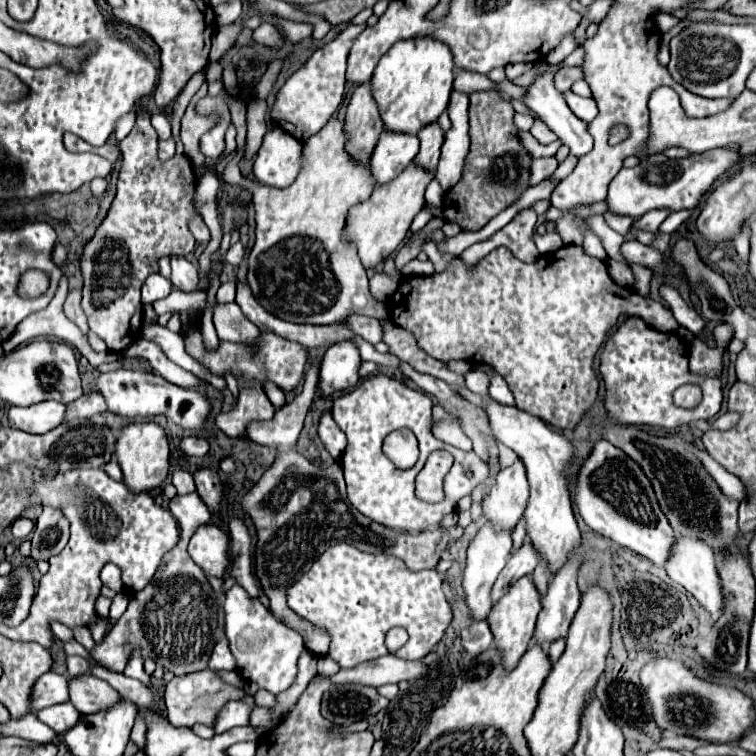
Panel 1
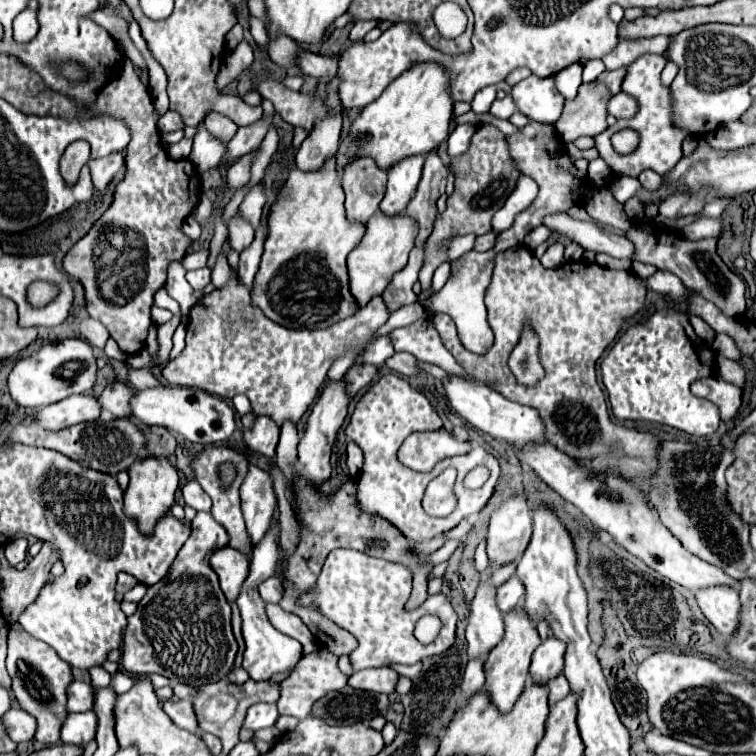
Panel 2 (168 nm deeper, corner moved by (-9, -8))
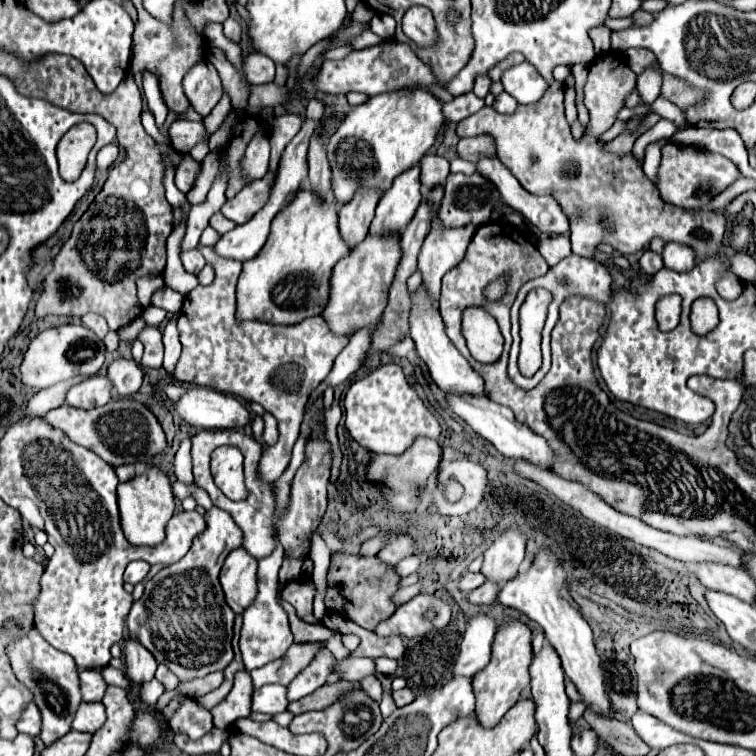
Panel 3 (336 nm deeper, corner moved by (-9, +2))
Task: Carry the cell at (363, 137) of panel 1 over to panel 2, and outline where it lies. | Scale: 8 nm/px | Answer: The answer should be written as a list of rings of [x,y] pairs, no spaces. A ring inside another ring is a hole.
[[[358,158],[350,162],[342,176],[346,194],[346,216],[350,222],[368,224],[370,216],[378,212],[378,204],[386,192],[386,172],[376,170],[376,162]]]

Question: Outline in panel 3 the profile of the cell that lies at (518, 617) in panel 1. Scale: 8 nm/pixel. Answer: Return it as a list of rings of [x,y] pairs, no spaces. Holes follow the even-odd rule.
[[[510,620],[502,622],[496,634],[496,640],[492,644],[492,658],[486,668],[482,668],[474,676],[474,692],[476,692],[476,716],[484,726],[496,726],[502,716],[518,702],[520,692],[528,686],[528,666],[532,660],[532,630],[520,622]]]

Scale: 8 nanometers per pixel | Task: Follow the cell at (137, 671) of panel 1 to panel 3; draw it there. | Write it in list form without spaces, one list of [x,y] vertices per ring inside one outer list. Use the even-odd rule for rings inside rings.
[[[182,698],[180,708],[176,708],[172,720],[172,728],[178,728],[180,732],[188,734],[190,740],[198,740],[208,730],[212,730],[212,714],[208,708],[204,708],[196,698]]]

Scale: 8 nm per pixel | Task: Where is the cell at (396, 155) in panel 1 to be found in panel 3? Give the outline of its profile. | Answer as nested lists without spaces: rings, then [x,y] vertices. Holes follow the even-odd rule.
[[[416,164],[416,168],[408,168],[408,172],[396,176],[392,188],[382,194],[370,232],[402,232],[412,220],[420,200],[420,164]]]

